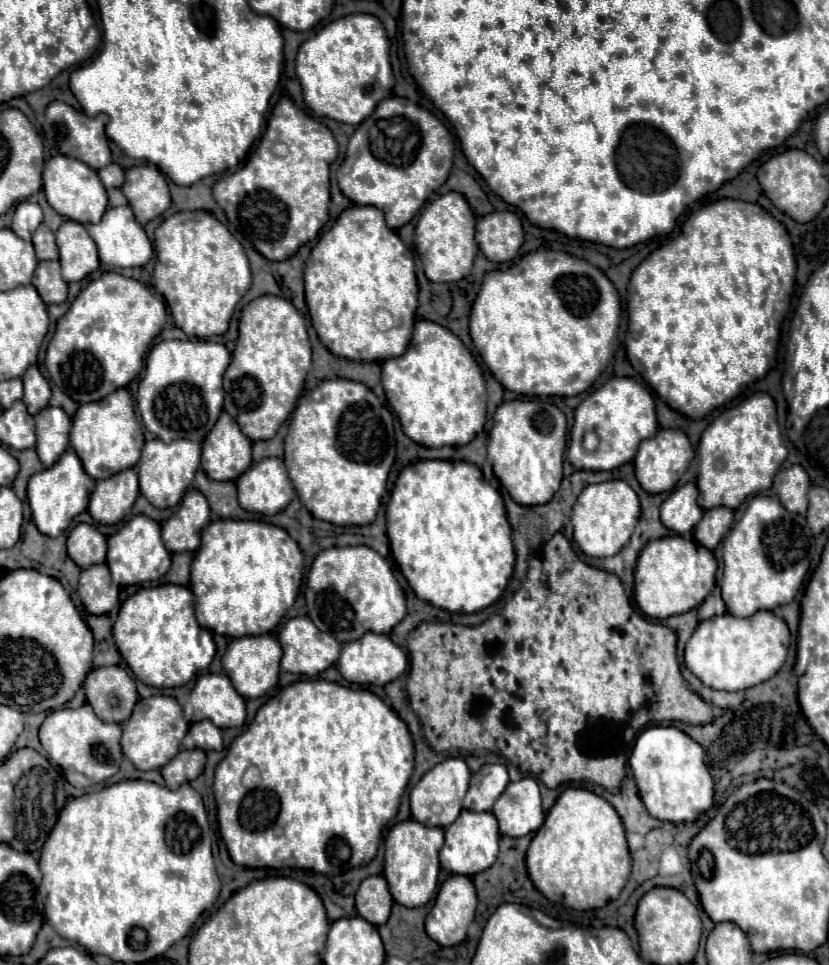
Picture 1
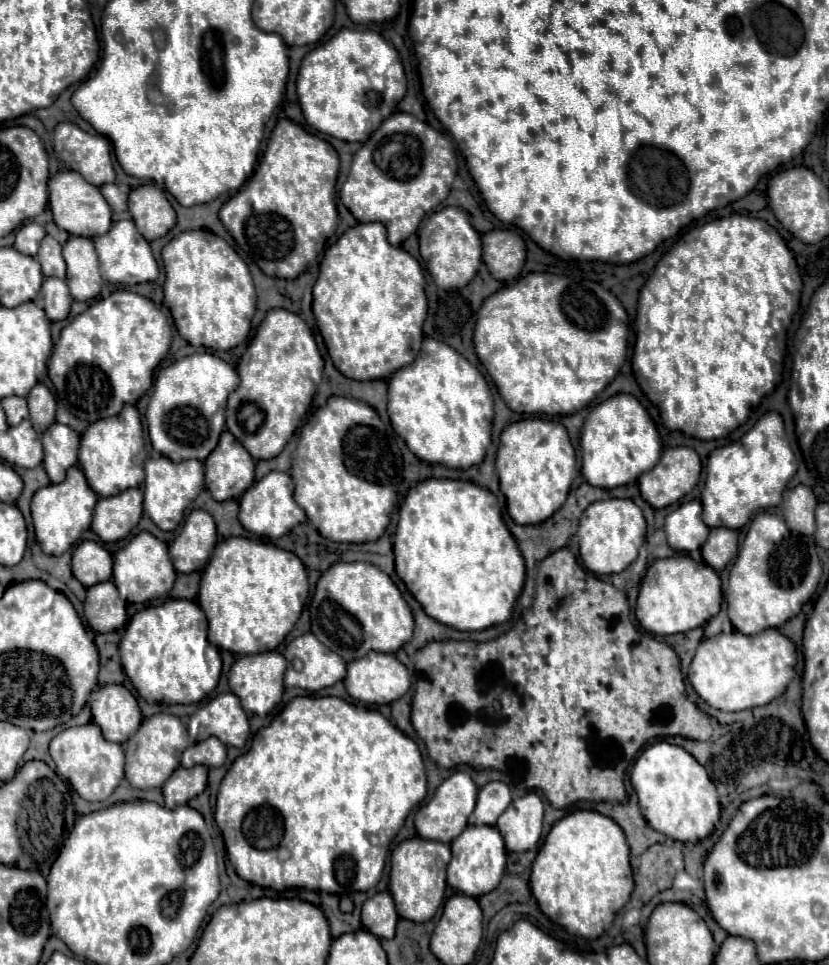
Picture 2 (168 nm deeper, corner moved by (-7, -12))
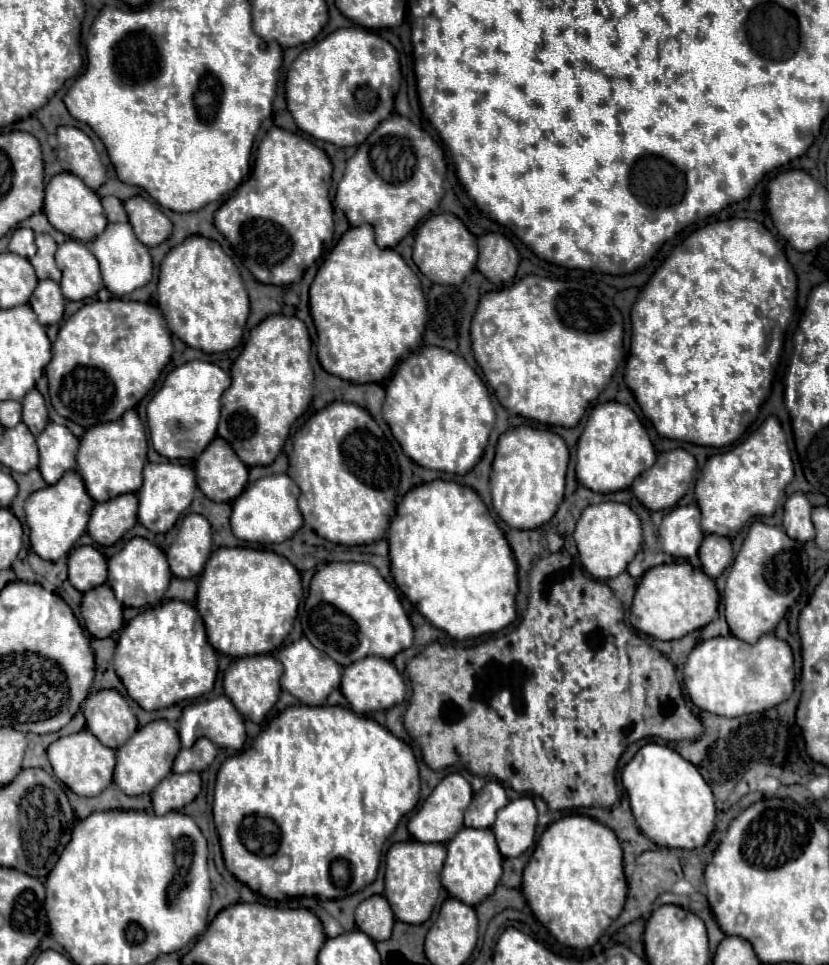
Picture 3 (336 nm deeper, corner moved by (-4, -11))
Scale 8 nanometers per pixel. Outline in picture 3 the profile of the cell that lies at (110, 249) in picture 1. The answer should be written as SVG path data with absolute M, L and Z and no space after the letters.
M128 222L124 224L108 224L106 232L102 232L98 238L92 240L90 250L94 252L96 260L100 262L100 272L104 286L114 294L114 296L124 296L134 292L136 288L142 288L152 280L152 258L148 254L148 248L138 242L134 236L134 230L130 228Z

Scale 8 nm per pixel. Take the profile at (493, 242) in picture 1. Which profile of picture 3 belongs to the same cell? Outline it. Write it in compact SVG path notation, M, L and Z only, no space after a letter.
M490 232L478 238L478 264L476 268L492 282L506 284L516 276L520 256L514 244L498 232Z

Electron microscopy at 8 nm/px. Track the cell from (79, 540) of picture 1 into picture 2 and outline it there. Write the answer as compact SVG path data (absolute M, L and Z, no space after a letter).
M81 541L73 551L73 575L91 587L113 577L113 557L95 541Z

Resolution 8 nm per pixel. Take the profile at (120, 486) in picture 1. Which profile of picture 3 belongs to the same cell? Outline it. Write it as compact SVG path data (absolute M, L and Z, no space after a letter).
M122 494L114 500L96 504L90 514L88 534L94 538L94 542L102 546L112 546L124 536L124 532L128 532L136 524L136 514L136 494Z

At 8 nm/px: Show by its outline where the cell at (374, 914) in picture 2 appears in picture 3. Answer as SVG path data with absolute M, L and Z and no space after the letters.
M370 896L356 908L356 926L372 940L388 940L394 926L394 914L384 896Z

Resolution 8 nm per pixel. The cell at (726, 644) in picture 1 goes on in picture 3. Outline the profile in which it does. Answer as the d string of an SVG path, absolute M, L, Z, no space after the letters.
M764 634L756 644L746 644L734 636L700 642L684 666L684 684L690 700L718 716L736 718L764 712L784 702L794 690L794 658L788 642L774 634Z

